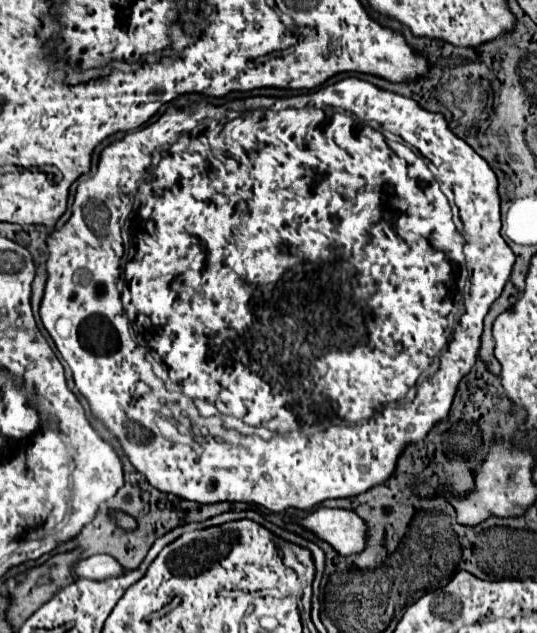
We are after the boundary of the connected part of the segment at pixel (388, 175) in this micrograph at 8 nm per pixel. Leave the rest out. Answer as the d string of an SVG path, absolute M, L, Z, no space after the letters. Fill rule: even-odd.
M344 78L344 80L340 80L340 82L336 82L336 84L332 84L332 86L326 86L326 88L322 88L322 90L318 90L318 92L324 92L324 110L318 110L318 108L306 108L306 104L310 104L310 100L314 100L314 96L306 96L306 94L300 94L300 96L290 96L290 98L260 98L260 100L256 100L256 98L244 98L244 100L238 100L238 99L237 99L237 100L232 100L232 102L228 102L228 104L224 104L224 105L222 105L222 106L214 106L214 105L211 105L211 104L209 104L209 103L205 103L205 102L199 102L199 103L195 103L195 104L193 104L193 105L192 105L192 106L190 106L190 108L182 108L182 110L178 110L178 112L176 112L176 108L170 108L170 110L168 110L168 112L166 112L166 114L162 114L162 116L160 116L160 120L158 120L158 122L154 122L154 124L150 124L150 126L146 126L146 128L142 128L142 130L138 130L138 132L132 132L132 134L126 134L126 136L124 136L124 138L122 138L122 140L120 140L120 142L114 142L114 144L110 144L110 146L108 146L108 148L106 148L106 150L102 150L102 156L100 156L100 162L98 162L98 170L96 170L96 174L94 174L94 176L90 176L90 178L82 178L82 180L80 180L80 186L78 186L78 194L76 194L76 200L74 200L74 214L72 214L72 218L70 218L70 220L68 220L68 224L66 224L66 226L64 226L64 228L60 228L60 230L54 230L54 232L52 232L52 234L50 234L50 236L48 236L48 282L46 282L46 292L44 292L44 300L42 300L42 306L40 306L40 316L42 316L42 322L44 322L44 326L46 326L46 330L48 330L48 334L50 334L50 336L52 336L52 340L54 340L54 344L56 344L56 348L58 348L58 352L60 352L60 354L62 354L62 358L64 358L64 360L66 360L66 364L68 364L68 366L70 366L70 370L72 370L72 376L74 376L74 382L76 382L76 386L78 386L78 390L80 390L80 394L82 394L82 396L84 396L84 398L86 398L86 400L88 400L88 404L90 404L90 408L92 408L92 414L96 414L96 416L98 416L98 420L100 420L100 422L102 422L102 424L106 424L106 428L108 428L108 430L112 430L112 432L114 432L114 434L116 434L116 436L118 436L118 440L120 440L120 444L122 444L122 448L124 448L124 452L126 452L126 454L128 454L128 458L130 458L130 462L132 462L132 464L134 464L134 468L136 468L136 470L138 470L138 472L140 472L140 474L144 474L144 476L146 476L146 480L148 480L148 482L150 482L150 484L152 484L152 486L154 486L154 488L158 488L158 490L162 490L162 492L170 492L170 494L176 494L176 496L180 496L180 498L186 498L186 500L192 500L192 502L198 502L198 504L214 504L214 502L252 502L252 504L260 504L260 506L264 506L264 508L268 508L268 510L270 510L270 512L284 512L284 510L288 510L288 508L298 508L298 510L308 510L308 508L312 508L312 506L316 506L316 504L320 504L320 502L322 502L322 500L328 500L328 498L348 498L348 496L356 496L356 494L358 494L358 492L366 492L366 490L370 490L370 488L372 488L372 486L374 486L374 484L382 484L382 480L386 480L386 476L390 476L390 472L394 472L394 464L396 464L396 460L398 460L398 454L400 454L400 452L402 452L402 450L404 450L404 446L408 446L408 444L412 444L412 442L416 442L416 440L422 440L422 438L424 438L424 436L426 436L426 432L428 432L428 430L430 430L430 428L432 428L432 426L434 426L434 424L436 424L436 422L438 422L438 420L442 420L442 418L446 418L446 416L448 416L448 412L450 412L450 404L452 404L452 398L454 398L454 392L456 392L456 388L458 388L458 380L462 380L462 376L464 376L464 374L466 374L466 372L470 372L470 368L472 368L472 366L474 366L474 360L476 360L476 354L478 354L478 348L480 348L480 336L482 336L482 320L484 320L484 316L486 316L486 312L488 312L488 308L490 308L490 306L492 306L492 302L494 302L494 300L496 300L496 298L498 298L498 296L500 296L500 292L502 292L502 288L504 288L504 284L506 284L506 282L508 282L508 278L510 278L510 272L512 272L512 266L514 266L514 252L512 252L512 250L510 250L510 248L508 248L508 244L506 244L506 242L504 242L504 238L502 238L502 236L500 236L500 226L502 226L502 224L500 224L500 198L498 198L498 180L496 180L496 176L494 176L494 172L492 172L492 168L490 168L490 166L488 166L488 162L486 162L486 160L484 160L484 158L480 158L480 156L478 156L478 154L476 154L476 152L474 152L474 150L472 150L472 148L470 148L470 146L468 146L468 144L466 144L466 142L464 142L464 140L460 140L460 138L456 138L456 136L454 136L454 134L452 134L452 132L450 132L450 128L446 128L446 122L444 122L444 120L442 120L442 116L440 116L440 114L434 114L434 112L428 112L428 110L424 110L424 108L420 108L420 106L418 106L418 104L416 104L416 102L414 102L414 100L412 100L412 98L406 98L406 96L400 96L400 94L390 94L390 92L386 92L386 90L380 90L380 88L376 88L376 86L374 86L374 84L370 84L370 82L364 82L364 80L358 80L358 78ZM372 122L374 122L374 124L380 124L380 126L382 126L382 130L390 130L390 132L394 132L394 134L398 134L398 136L400 136L400 138L402 138L402 140L404 140L404 142L406 142L406 144L402 144L402 140L400 140L400 142L392 142L392 140L386 140L386 138L384 138L384 136L382 136L382 132L380 132L380 130L374 130L374 128L370 128L370 126L366 126L366 124L372 124ZM156 152L158 152L158 154L160 154L160 160L158 160L158 164L152 164L152 156L154 156L154 154L156 154ZM434 178L436 178L436 180L438 180L438 182L442 182L442 184L446 184L446 186L450 186L450 190L452 190L452 192L454 192L454 202L456 202L456 206L458 206L458 212L460 212L460 220L462 220L462 224L464 224L464 230L462 230L462 234L460 234L460 232L458 232L458 230L456 230L456 228L454 228L454 222L452 222L452 212L450 212L450 204L448 204L448 200L446 200L446 196L444 196L444 194L442 194L442 190L440 190L440 186L438 186L438 182L436 182L436 180L434 180ZM139 186L140 186L140 192L138 192L138 196L136 196L136 202L134 202L134 212L132 212L132 216L130 216L130 220L128 220L128 224L126 224L126 228L130 228L130 230L124 230L124 222L122 222L122 236L126 236L126 238L124 238L124 246L122 246L122 236L120 236L120 216L122 216L122 214L123 214L123 212L126 212L126 211L131 211L131 210L132 210L132 207L133 207L133 206L132 206L132 200L134 200L134 195L135 195L135 194L136 194L136 192L137 192L137 190L138 190L138 188L139 188ZM92 196L102 196L102 214L100 214L100 204L94 204L94 206L92 206ZM84 212L86 212L86 214L88 214L88 212L92 212L92 218L88 218L88 222L90 222L90 224L86 224L86 252L82 252L82 264L70 264L70 262L72 262L72 260L70 260L70 252L72 252L72 254L74 254L74 252L76 252L76 250L82 250L82 248L84 248L84 240L80 240L80 236L78 236L78 238L76 238L76 236L74 236L74 238L72 238L72 236L70 236L70 234L82 234L82 230L84 230L84 222L74 222L74 218L78 218L78 220L84 220ZM462 236L464 236L464 240L466 240L466 242L464 242L464 256L466 256L466 270L468 270L468 272L470 272L470 292L468 292L468 302L464 302L464 314L462 314L462 316L460 316L460 322L458 322L458 324L456 324L456 316L458 316L458 310L460 310L460 300L458 300L458 284L456 284L456 282L458 282L458 278L460 278L460 274L462 274L462 270L464 270L464 256L462 256ZM126 314L128 314L128 318L134 318L134 330L136 330L136 334L138 334L138 340L146 340L146 346L148 346L148 350L152 350L152 352L156 352L156 354L158 354L158 358L160 358L160 360L162 360L162 364L164 364L164 366L166 366L166 370L168 370L168 372L170 372L170 378L174 378L174 380L176 380L176 382L178 382L178 384L180 384L180 388L182 388L182 390L184 390L184 394L188 394L188 396L190 396L190 398L188 398L188 396L184 396L184 394L174 394L174 392L168 392L168 390L166 390L166 388L164 388L164 382L162 382L162 380L160 380L160 378L156 378L156 376L154 376L154 372L152 372L152 364L150 364L150 362L148 362L148 360L146 360L146 356L144 356L144 350L140 350L140 348L138 348L138 342L136 342L136 336L134 336L134 330L132 330L132 328L130 328L130 320L126 320ZM444 346L448 346L448 358L438 358L438 362L436 362L436 356L438 356L438 352L440 352L440 350L442 350L442 348L444 348ZM138 384L144 384L144 386L146 386L146 392L138 392ZM192 398L200 398L200 400L206 400L206 402L212 402L212 404L214 404L214 406L215 406L215 407L216 407L216 408L218 408L218 410L220 410L220 412L222 412L222 416L223 416L223 424L224 424L224 426L225 426L225 427L226 427L226 428L228 428L228 429L232 429L232 430L235 430L235 431L238 431L238 432L239 432L239 433L241 433L241 434L238 434L238 432L232 432L232 430L228 430L228 432L222 432L222 430L220 430L220 432L218 432L218 430L212 430L212 426L210 426L210 422L208 422L208 420L204 420L204 418L200 418L200 414L198 414L198 410L196 410L196 408L194 408L194 402L192 402Z

